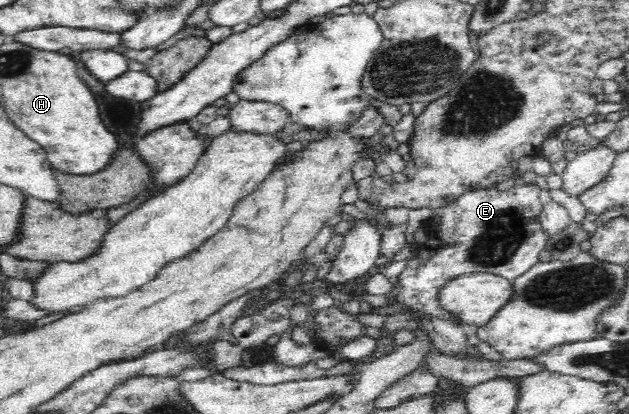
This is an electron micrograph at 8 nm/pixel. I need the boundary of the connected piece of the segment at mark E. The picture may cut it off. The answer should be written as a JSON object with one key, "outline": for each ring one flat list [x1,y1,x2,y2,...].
{"outline":[[514,184,510,189,484,188,470,190,455,198,454,201,442,207,432,209,430,218,424,219,420,229,424,231,424,239,420,241,413,236,407,247,410,248,412,257,404,265,399,276,399,286,394,290,398,295,397,303,402,303,414,312,423,312,432,318,444,322,450,322,458,326,460,330,466,327,466,323,459,319,458,315,451,313,442,306,440,293,448,284,459,276,475,273,477,269,492,271,497,275,515,281,524,273,534,268,539,263,540,253,547,249,550,232,542,227,540,221,543,204,538,198,540,187,536,184]]}

